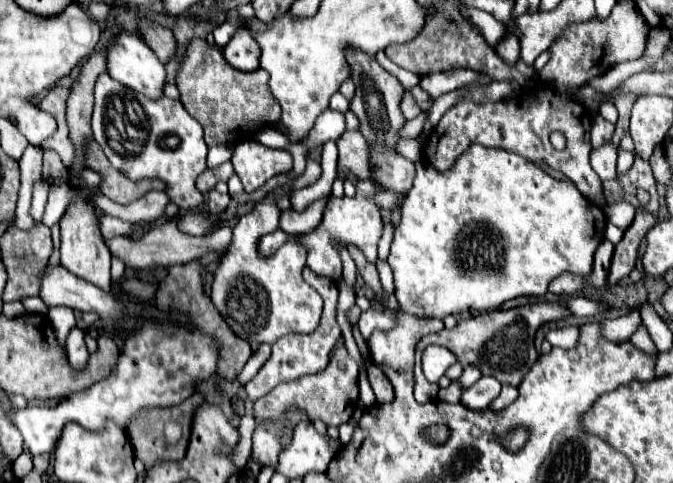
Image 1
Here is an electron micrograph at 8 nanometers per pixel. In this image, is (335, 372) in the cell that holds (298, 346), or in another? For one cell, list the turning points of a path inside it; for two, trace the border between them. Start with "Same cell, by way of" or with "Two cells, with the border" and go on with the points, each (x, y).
Two cells, with the border (283, 384), (297, 381), (299, 378), (307, 377), (309, 374), (318, 374), (321, 370), (324, 370), (329, 365), (332, 351), (340, 343)

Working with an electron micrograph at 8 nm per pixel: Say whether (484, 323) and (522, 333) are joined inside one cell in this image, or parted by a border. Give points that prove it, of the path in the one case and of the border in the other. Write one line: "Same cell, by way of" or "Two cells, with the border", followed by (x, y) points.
Same cell, by way of (503, 331)

